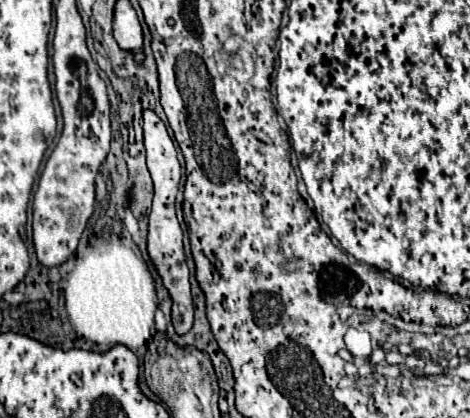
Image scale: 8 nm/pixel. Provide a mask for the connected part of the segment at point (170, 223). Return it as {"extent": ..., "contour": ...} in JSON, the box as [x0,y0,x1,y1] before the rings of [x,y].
{"extent":[144,112,194,336],"contour":[[[144,112],[144,146],[146,146],[146,156],[148,156],[148,170],[154,180],[154,204],[150,212],[150,224],[148,224],[148,254],[154,262],[154,268],[158,270],[164,288],[172,296],[172,324],[178,336],[184,336],[192,328],[194,320],[194,304],[190,296],[190,270],[186,264],[184,256],[184,244],[182,244],[182,228],[176,218],[176,192],[178,192],[178,182],[180,182],[180,164],[176,158],[174,144],[166,132],[164,122],[152,112]]]}

